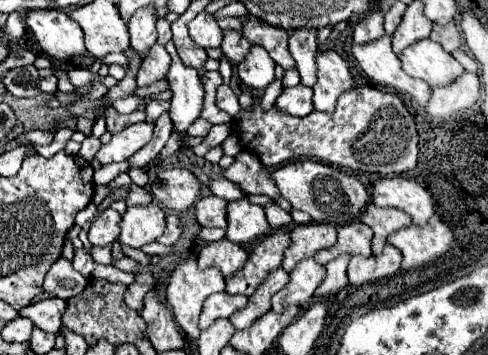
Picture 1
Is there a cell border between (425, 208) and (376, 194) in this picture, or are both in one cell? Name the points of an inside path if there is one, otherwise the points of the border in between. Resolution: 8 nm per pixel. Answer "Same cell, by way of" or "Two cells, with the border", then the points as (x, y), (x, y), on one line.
Same cell, by way of (423, 206), (381, 189)

